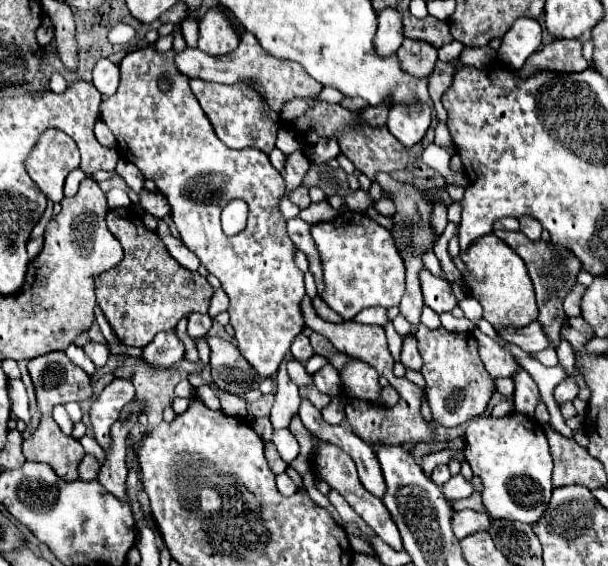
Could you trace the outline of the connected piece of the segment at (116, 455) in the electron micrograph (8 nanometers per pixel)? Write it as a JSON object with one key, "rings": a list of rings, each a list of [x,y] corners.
{"rings":[[[119,419],[113,429],[111,429],[111,435],[113,435],[113,447],[107,453],[107,463],[99,469],[97,473],[97,481],[109,491],[113,493],[119,501],[127,503],[129,507],[133,507],[129,495],[127,495],[127,485],[125,485],[125,479],[127,479],[127,465],[125,465],[125,439],[127,439],[127,433],[131,429],[131,421],[125,421],[125,419]]]}

